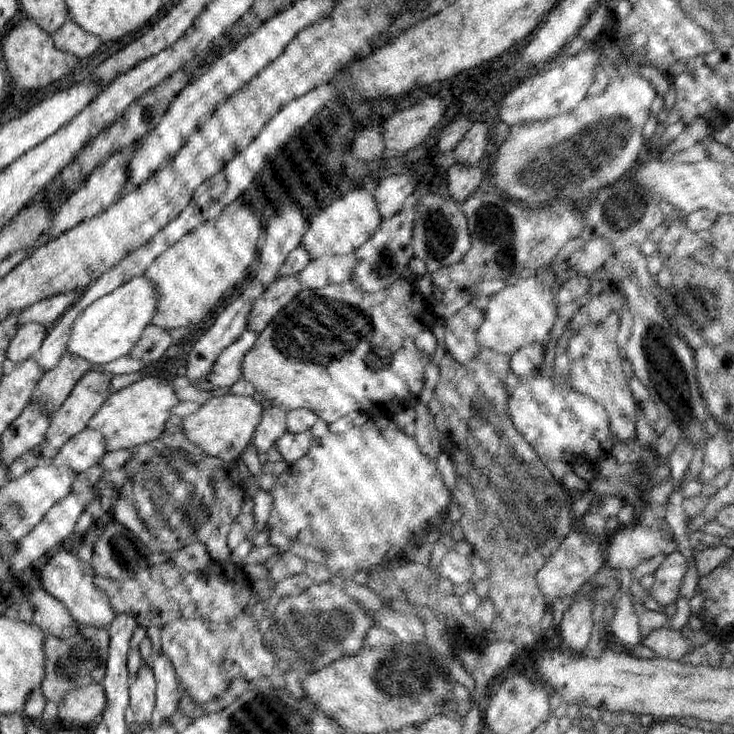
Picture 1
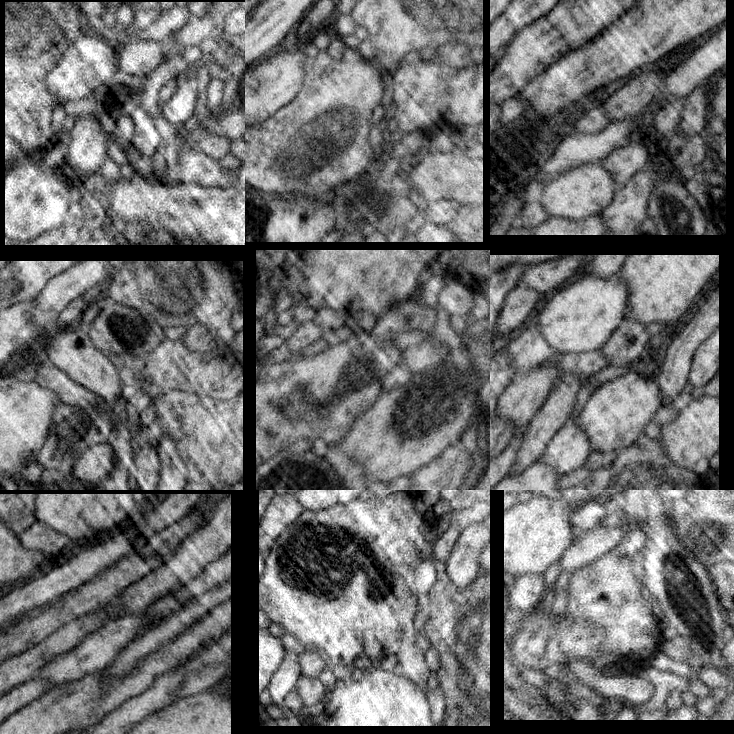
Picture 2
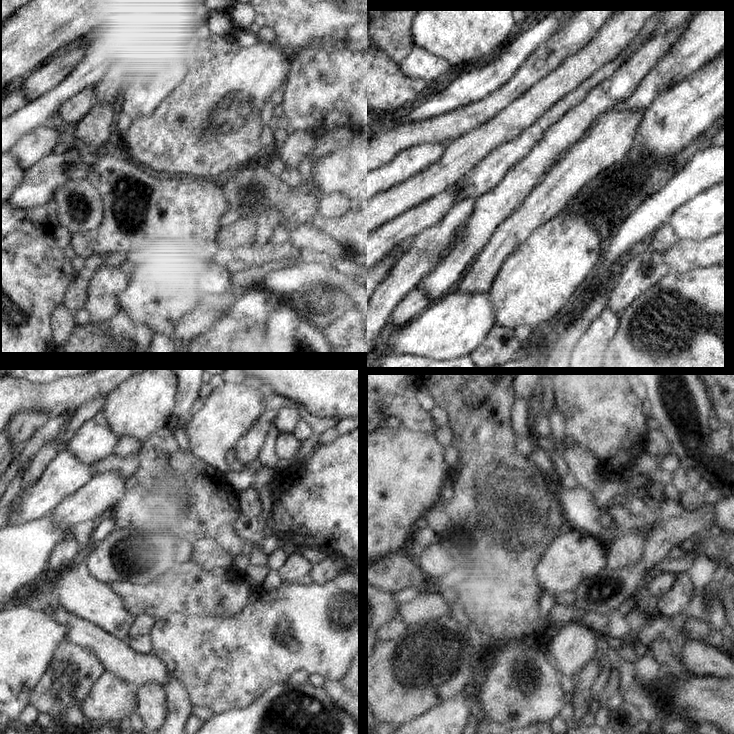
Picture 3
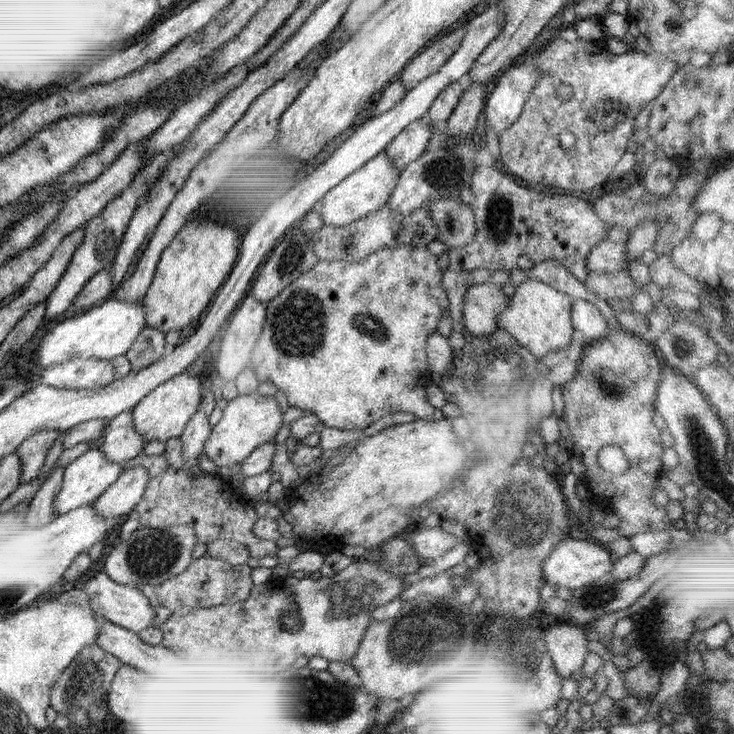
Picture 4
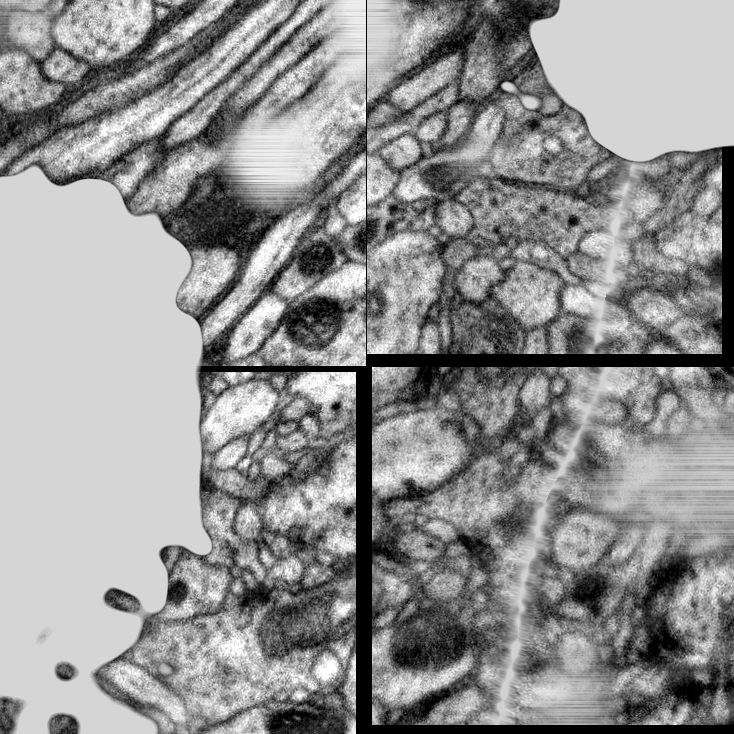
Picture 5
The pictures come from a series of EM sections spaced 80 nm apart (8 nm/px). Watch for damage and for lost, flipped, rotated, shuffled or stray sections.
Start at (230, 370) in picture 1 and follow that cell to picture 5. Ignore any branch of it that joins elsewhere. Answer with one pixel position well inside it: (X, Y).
(252, 329)

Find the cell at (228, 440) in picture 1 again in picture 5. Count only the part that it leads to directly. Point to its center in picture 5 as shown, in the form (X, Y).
(239, 409)

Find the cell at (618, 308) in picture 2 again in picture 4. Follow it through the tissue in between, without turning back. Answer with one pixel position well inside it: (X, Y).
(112, 330)

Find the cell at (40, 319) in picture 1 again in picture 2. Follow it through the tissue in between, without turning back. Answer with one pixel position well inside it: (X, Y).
(540, 279)

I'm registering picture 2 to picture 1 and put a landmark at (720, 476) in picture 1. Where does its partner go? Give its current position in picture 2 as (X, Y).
(732, 679)

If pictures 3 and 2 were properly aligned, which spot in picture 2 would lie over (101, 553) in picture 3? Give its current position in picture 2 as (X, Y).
(105, 326)

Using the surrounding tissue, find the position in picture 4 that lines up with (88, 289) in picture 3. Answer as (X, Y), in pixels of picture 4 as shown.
(460, 313)

